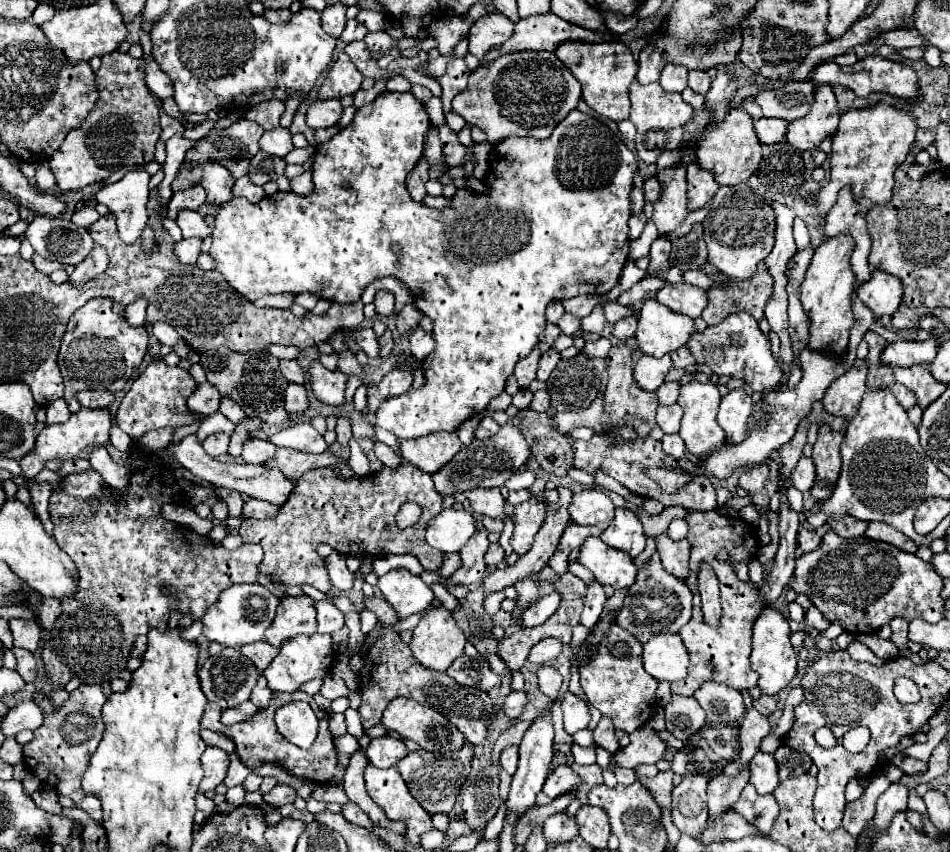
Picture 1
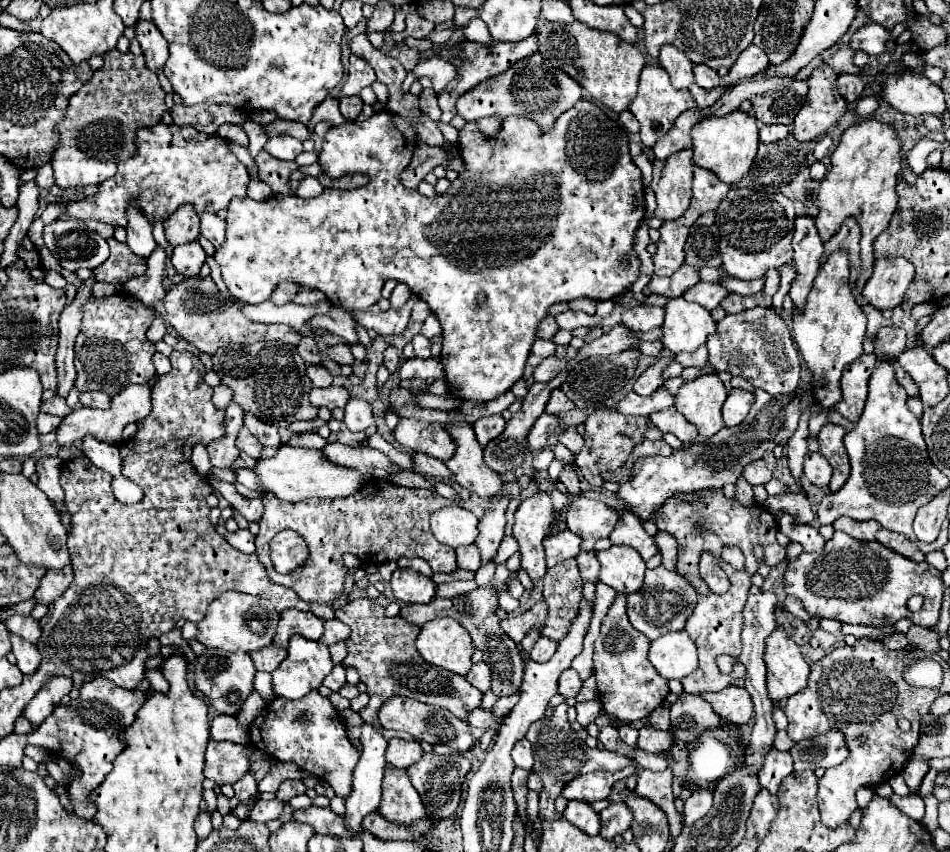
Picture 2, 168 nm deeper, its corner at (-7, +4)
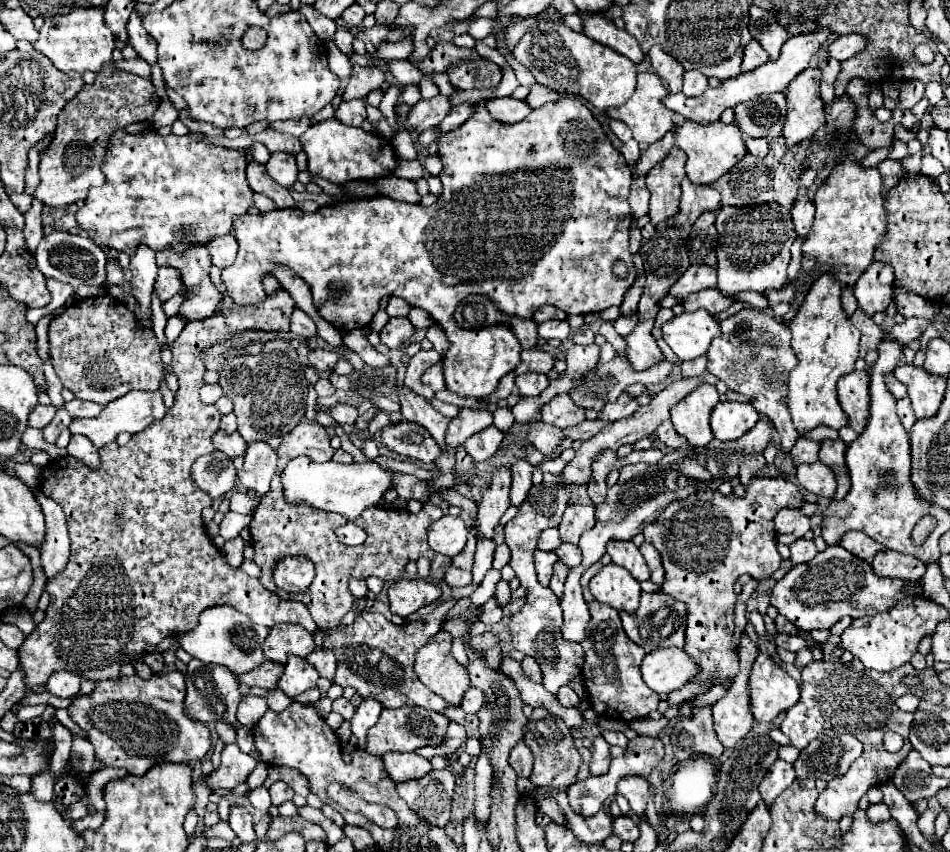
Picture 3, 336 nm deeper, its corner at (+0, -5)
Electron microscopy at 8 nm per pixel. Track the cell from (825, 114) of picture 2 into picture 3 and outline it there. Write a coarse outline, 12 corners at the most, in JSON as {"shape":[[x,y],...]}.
{"shape":[[819,68],[785,90],[783,138],[795,146],[825,126]]}

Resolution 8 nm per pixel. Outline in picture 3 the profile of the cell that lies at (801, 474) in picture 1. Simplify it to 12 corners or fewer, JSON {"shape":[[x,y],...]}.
{"shape":[[821,462],[797,466],[797,480],[809,492],[831,498],[835,476]]}

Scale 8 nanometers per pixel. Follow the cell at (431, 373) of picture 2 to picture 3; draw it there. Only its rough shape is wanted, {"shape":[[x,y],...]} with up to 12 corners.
{"shape":[[433,364],[421,382],[433,392],[445,390],[443,368]]}

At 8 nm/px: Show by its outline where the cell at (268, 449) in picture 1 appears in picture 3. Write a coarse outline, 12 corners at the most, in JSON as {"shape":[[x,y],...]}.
{"shape":[[217,432],[217,450],[229,458],[243,456],[247,442],[239,432]]}

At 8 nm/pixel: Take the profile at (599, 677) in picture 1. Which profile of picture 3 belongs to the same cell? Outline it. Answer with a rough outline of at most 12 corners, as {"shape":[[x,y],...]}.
{"shape":[[591,602],[583,678],[591,708],[631,722],[657,710],[645,650]]}

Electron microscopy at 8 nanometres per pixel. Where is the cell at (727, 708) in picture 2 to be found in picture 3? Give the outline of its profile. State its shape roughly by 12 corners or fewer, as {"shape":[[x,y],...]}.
{"shape":[[747,640],[741,670],[711,708],[715,732],[733,748],[753,726],[749,670],[759,650]]}

